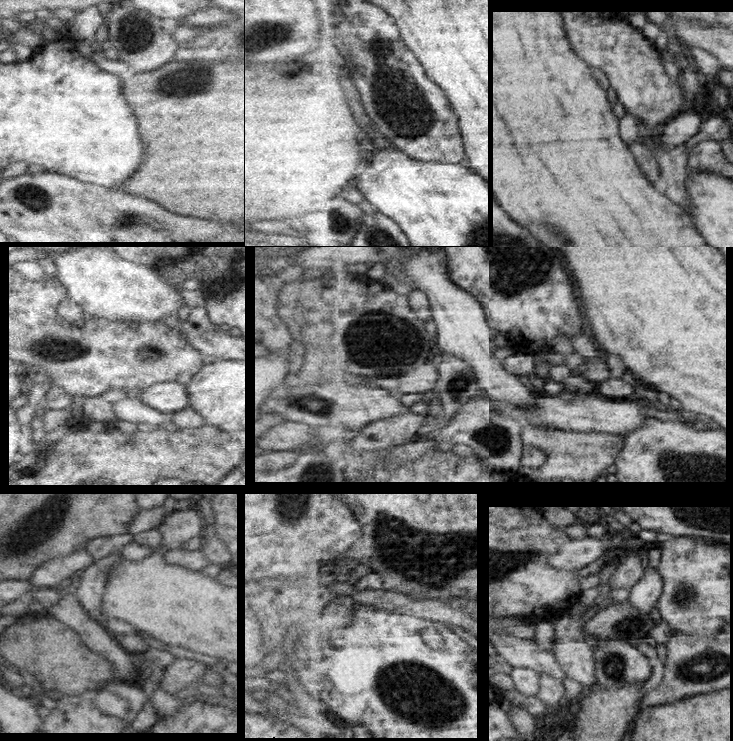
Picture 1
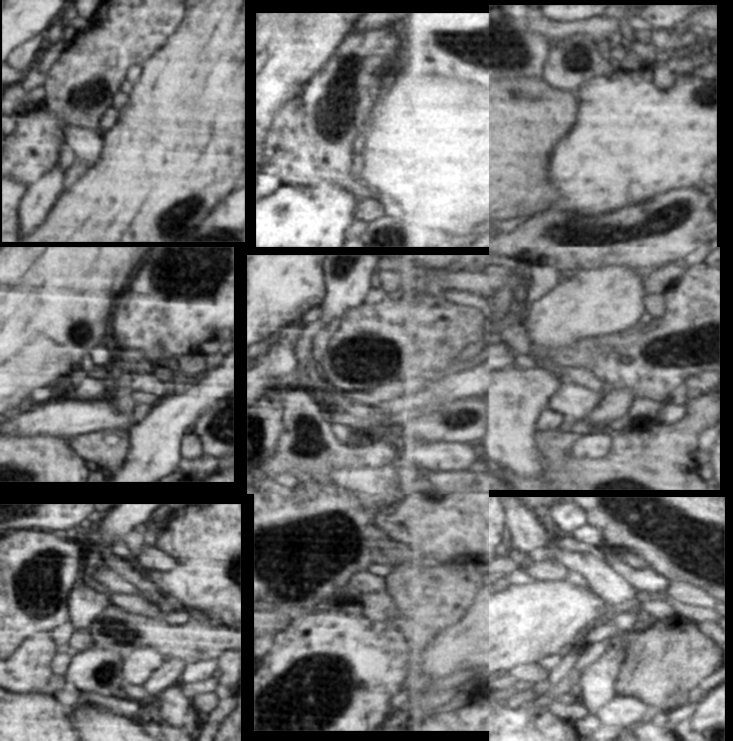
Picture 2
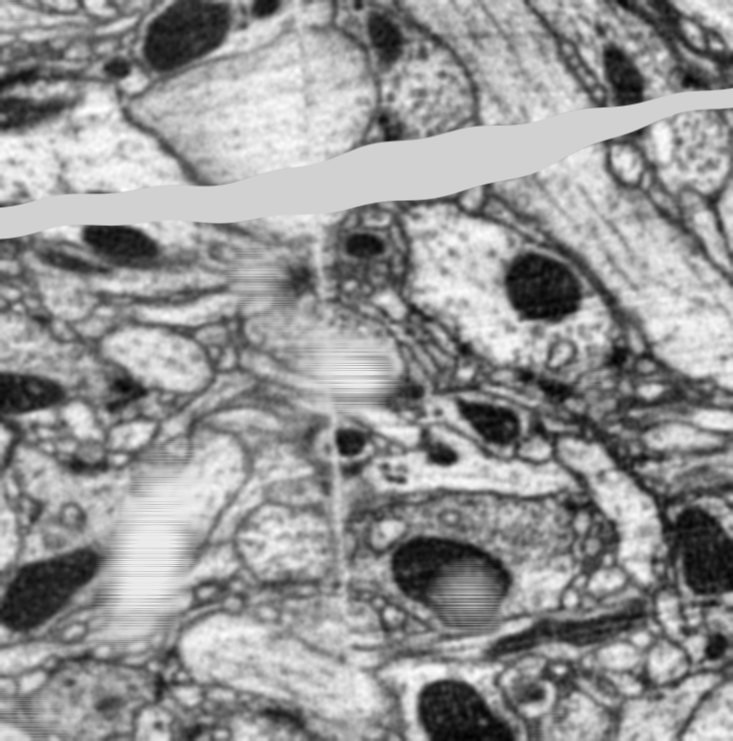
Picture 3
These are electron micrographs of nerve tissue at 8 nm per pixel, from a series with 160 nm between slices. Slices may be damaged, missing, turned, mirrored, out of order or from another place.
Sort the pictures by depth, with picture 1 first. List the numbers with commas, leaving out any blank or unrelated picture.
1, 2, 3

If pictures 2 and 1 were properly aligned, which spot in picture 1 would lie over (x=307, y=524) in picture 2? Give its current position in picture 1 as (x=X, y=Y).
(x=422, y=531)

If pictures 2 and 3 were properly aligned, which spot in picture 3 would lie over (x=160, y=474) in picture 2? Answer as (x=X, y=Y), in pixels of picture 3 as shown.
(x=572, y=483)

